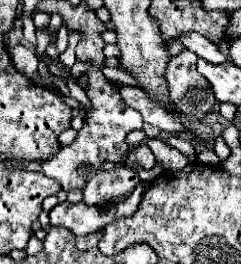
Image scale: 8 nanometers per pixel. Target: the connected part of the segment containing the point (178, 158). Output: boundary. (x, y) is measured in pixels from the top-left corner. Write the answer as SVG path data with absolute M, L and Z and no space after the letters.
M154 138L154 140L148 140L146 144L148 144L150 150L154 152L156 160L164 166L164 170L178 170L178 168L184 168L184 166L190 162L182 152L170 148L170 146L164 144L162 140L156 140L156 138Z

